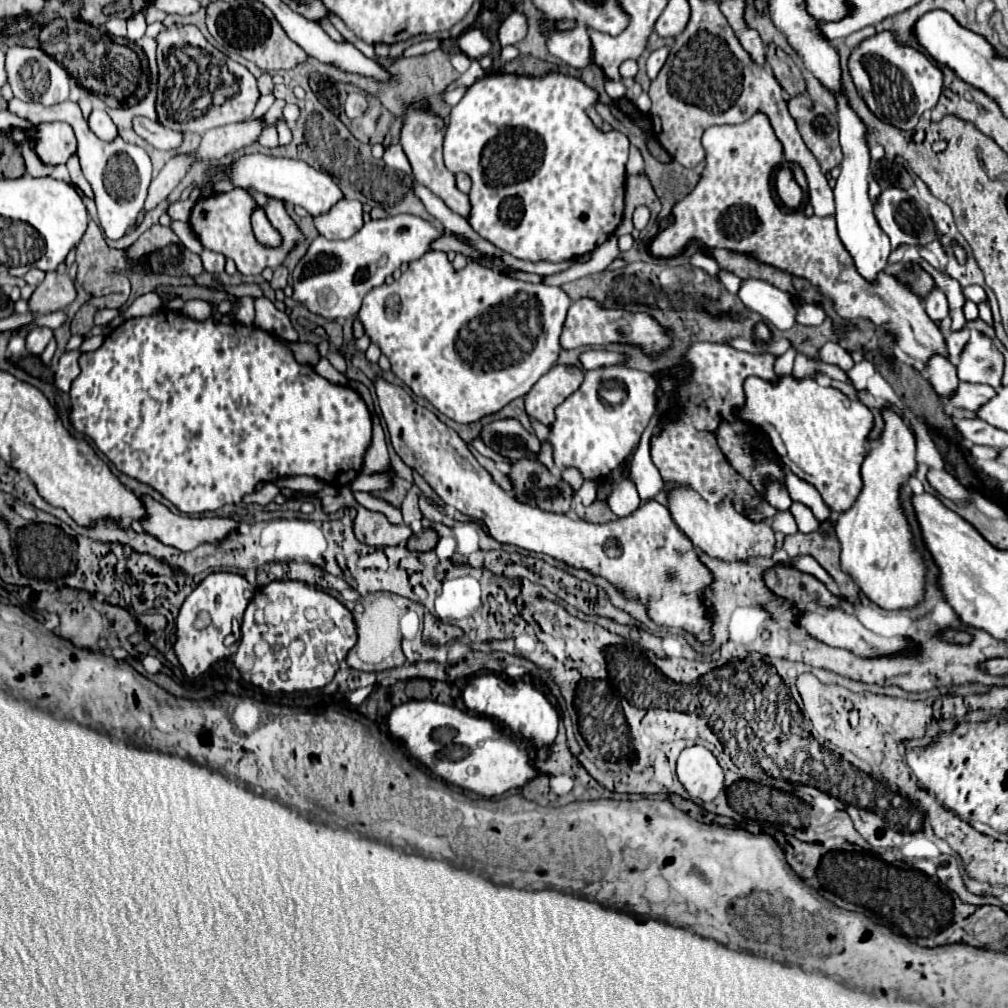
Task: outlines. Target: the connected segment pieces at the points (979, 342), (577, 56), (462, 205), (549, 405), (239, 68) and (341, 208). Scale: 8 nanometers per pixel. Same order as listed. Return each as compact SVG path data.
M984 334L972 336L962 352L958 364L958 378L962 382L988 384L992 388L1000 386L1004 370L1004 356Z
M548 20L541 21L547 25L546 44L552 54L574 68L584 68L592 62L592 42L586 24L578 24L573 30L557 32Z
M408 110L406 118L404 118L404 126L402 126L400 144L404 148L404 154L410 160L416 182L420 182L430 192L434 192L452 212L460 214L462 218L468 218L470 216L470 198L456 188L454 174L444 166L442 138L444 138L444 122L438 116L426 112L426 110Z
M556 364L552 366L526 394L526 412L530 418L550 424L554 422L554 410L562 404L584 380L584 370L576 366Z
M225 57L225 65L232 76L236 76L236 80L238 80L238 88L240 88L238 94L234 94L232 98L226 98L226 102L220 106L212 106L204 116L200 116L196 120L188 120L188 122L180 124L174 118L164 118L158 122L170 130L176 130L182 134L186 134L186 132L202 134L210 128L218 128L218 126L224 126L230 122L250 118L254 112L254 106L260 98L256 78L246 70L245 66L230 58Z
M342 200L338 202L338 206L334 206L334 210L330 210L330 214L322 214L322 218L314 218L314 224L324 238L346 240L354 236L364 224L362 204L358 200Z

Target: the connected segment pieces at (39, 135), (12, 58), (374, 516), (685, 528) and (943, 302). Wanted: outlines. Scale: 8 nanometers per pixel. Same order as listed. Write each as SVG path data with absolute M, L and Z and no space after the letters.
M68 122L34 124L34 154L46 166L66 164L76 152L76 136Z
M10 46L6 48L6 74L8 84L12 86L12 92L16 98L24 102L40 102L44 106L60 104L68 98L70 92L70 76L68 72L46 52L40 48L26 48L26 46Z
M358 506L358 518L354 520L354 534L368 546L398 546L412 536L412 530L404 524L394 526L382 512L372 512Z
M674 490L668 494L668 506L678 528L692 540L696 548L706 552L710 558L736 562L748 558L772 558L774 554L774 532L766 522L752 522L744 514L738 514L730 502L722 502L722 506L710 506L706 498L694 494L694 490Z
M934 288L930 292L930 298L924 302L924 308L932 322L942 322L948 316L948 300L944 298L944 292L940 288Z

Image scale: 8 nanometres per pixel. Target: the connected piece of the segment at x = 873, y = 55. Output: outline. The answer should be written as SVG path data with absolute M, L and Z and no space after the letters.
M876 34L882 38L868 38L858 48L852 50L850 56L850 74L854 78L854 84L860 92L860 96L866 100L868 108L886 124L892 124L900 130L912 130L918 124L918 118L924 110L932 110L938 102L938 96L942 92L942 72L918 50L908 46L898 46L890 34Z

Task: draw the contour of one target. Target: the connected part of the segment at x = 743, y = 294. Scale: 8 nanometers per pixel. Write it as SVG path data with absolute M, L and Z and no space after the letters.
M744 280L738 292L738 298L744 302L748 310L762 314L770 320L778 330L788 330L794 326L796 316L796 300L792 294L770 286L768 282L758 280Z

